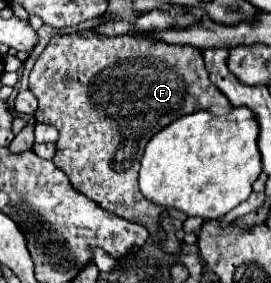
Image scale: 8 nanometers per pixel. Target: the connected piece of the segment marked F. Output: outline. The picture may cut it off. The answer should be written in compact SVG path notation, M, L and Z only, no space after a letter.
M94 30L54 36L30 72L30 92L38 98L38 110L34 114L36 122L52 124L60 132L52 160L68 176L70 184L94 200L100 208L130 222L142 224L152 236L160 234L158 220L164 208L144 198L138 188L140 158L146 144L156 132L186 114L198 110L208 110L210 114L228 114L232 108L226 96L214 84L210 84L198 48L172 46L154 38L110 38Z

